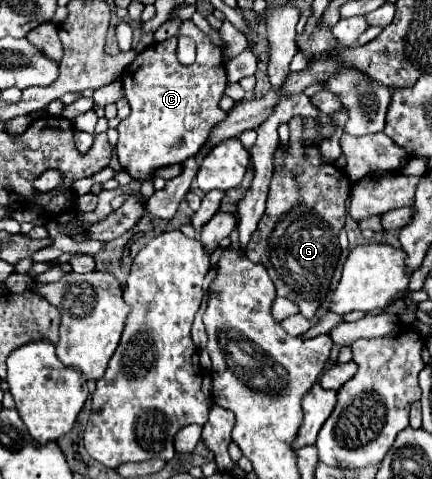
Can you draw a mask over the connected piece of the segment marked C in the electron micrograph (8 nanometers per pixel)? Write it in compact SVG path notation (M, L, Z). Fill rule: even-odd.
M193 21L181 23L179 35L143 49L123 71L123 89L131 105L131 115L117 127L119 141L115 151L121 167L129 171L133 179L147 179L157 167L183 163L193 157L205 145L211 127L225 119L225 111L219 109L225 87L227 75L221 49L215 47ZM181 35L193 37L197 45L197 59L189 67L181 65L175 55Z

